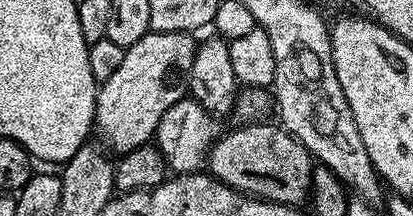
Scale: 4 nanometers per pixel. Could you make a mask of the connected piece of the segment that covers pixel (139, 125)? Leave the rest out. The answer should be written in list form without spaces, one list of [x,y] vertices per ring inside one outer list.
[[[149,31],[144,38],[140,38],[140,42],[126,49],[124,63],[112,73],[112,78],[101,81],[96,98],[94,128],[97,135],[99,132],[106,139],[107,149],[115,148],[118,154],[125,154],[155,139],[160,118],[164,118],[164,114],[187,95],[196,47],[194,39],[195,37],[188,32]]]

